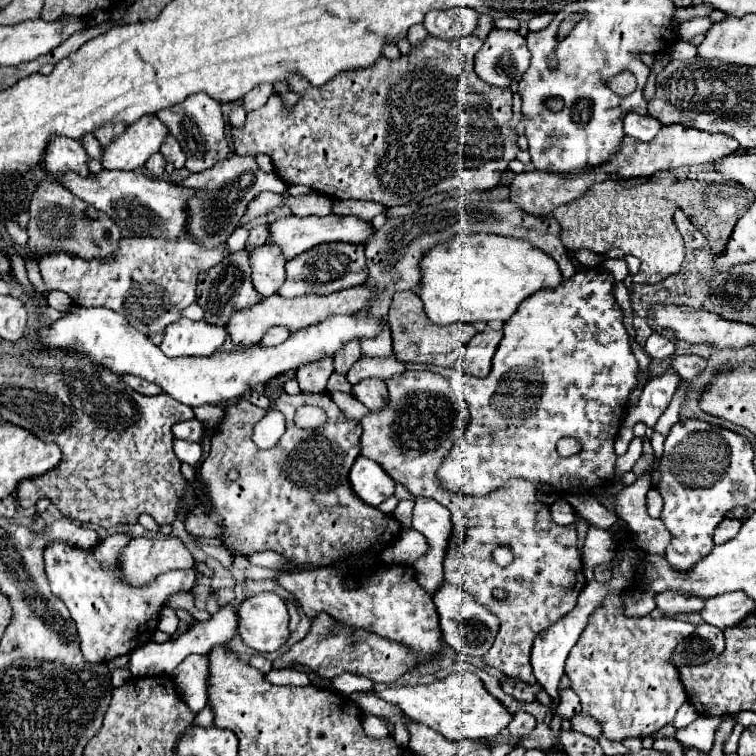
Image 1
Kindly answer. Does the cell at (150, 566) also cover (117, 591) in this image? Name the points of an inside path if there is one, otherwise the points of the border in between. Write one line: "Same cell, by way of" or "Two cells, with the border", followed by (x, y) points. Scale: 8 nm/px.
Two cells, with the border (118, 556), (115, 566), (119, 569), (121, 580), (134, 587), (149, 586), (161, 574), (178, 570)

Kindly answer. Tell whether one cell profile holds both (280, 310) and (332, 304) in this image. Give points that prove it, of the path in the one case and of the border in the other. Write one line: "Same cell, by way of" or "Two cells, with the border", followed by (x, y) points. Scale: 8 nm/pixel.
Same cell, by way of (307, 317)

